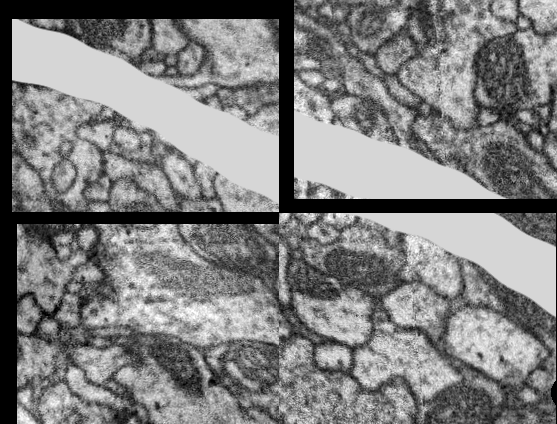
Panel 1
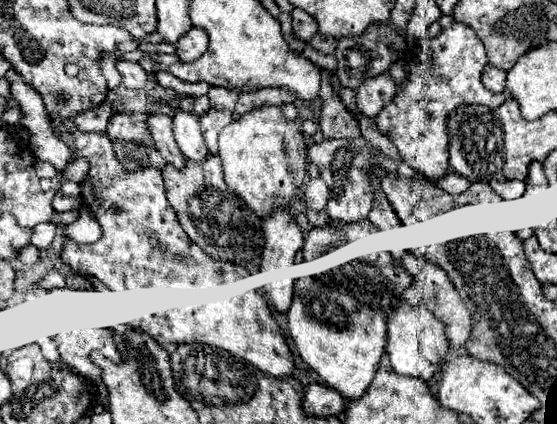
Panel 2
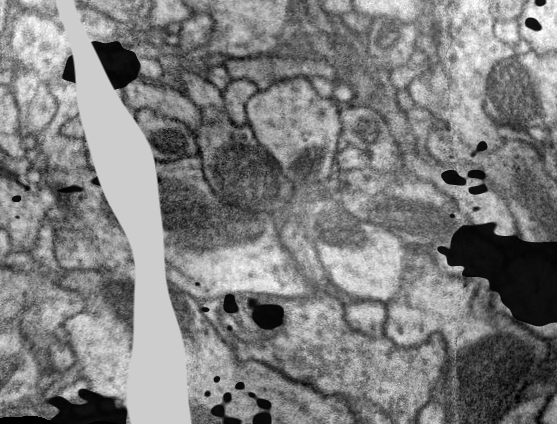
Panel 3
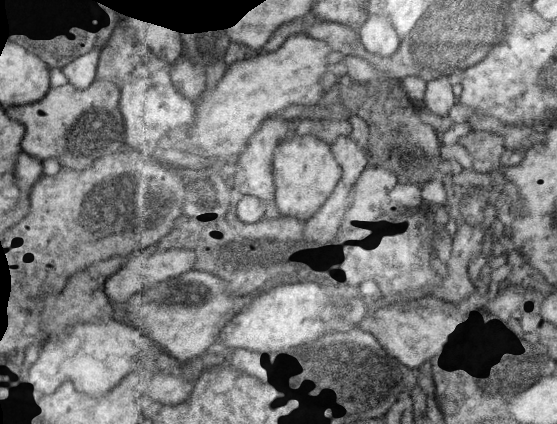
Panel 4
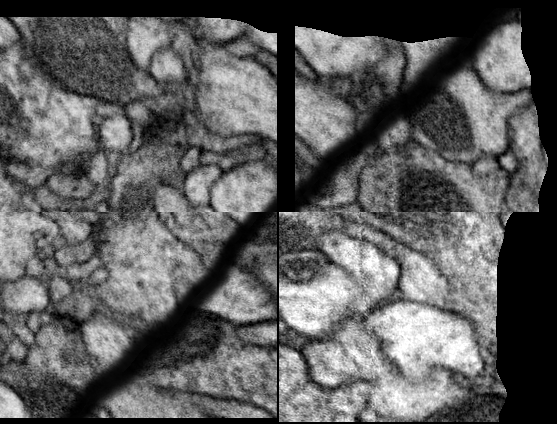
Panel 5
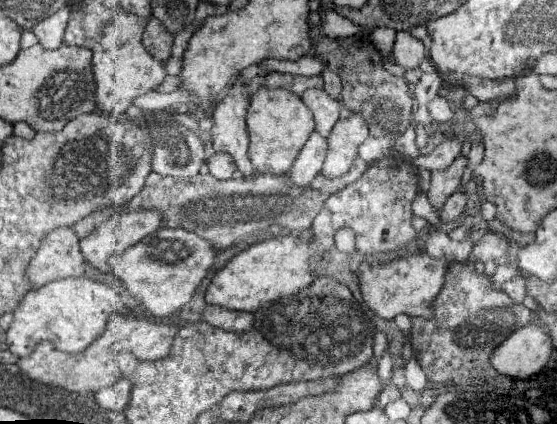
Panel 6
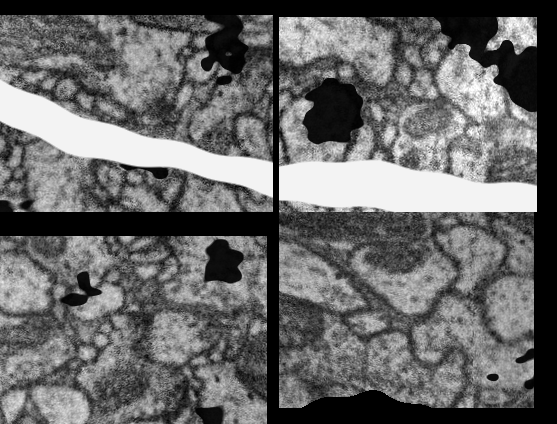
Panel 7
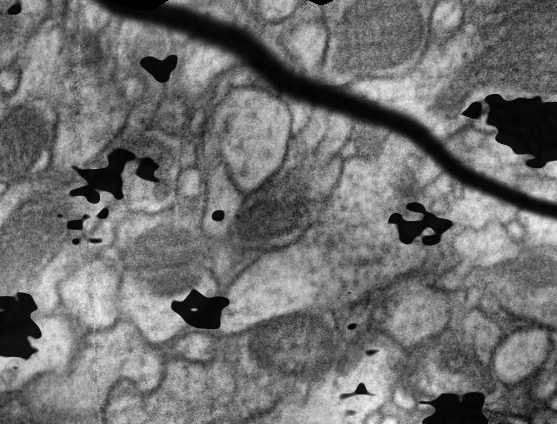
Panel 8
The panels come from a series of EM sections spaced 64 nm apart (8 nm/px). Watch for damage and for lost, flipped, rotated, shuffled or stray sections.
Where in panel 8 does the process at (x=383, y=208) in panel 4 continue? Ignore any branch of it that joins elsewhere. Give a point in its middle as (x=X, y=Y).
(x=339, y=125)

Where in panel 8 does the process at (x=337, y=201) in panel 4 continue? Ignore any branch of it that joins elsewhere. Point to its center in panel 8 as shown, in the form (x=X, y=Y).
(x=310, y=138)

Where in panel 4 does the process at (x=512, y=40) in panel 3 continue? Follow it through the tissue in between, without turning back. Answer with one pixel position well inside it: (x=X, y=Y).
(x=82, y=72)

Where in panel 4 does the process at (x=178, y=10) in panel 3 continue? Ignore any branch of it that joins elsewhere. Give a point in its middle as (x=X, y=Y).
(x=405, y=8)

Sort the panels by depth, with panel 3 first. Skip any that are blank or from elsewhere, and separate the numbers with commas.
3, 1, 2, 8, 7, 5, 6, 4

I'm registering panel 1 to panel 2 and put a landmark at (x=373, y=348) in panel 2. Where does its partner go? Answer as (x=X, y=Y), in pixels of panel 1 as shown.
(x=369, y=311)

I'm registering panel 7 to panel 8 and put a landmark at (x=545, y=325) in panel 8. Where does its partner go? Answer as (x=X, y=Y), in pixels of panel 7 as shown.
(x=31, y=382)

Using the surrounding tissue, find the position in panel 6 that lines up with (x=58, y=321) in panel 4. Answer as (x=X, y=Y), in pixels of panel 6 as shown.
(x=33, y=281)

